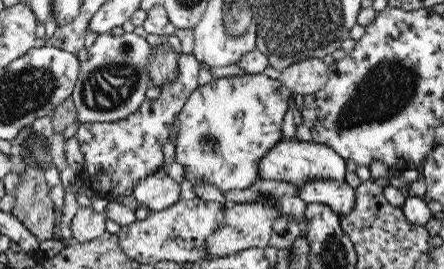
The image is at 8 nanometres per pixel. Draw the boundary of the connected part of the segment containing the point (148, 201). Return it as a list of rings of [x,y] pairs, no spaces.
[[[158,167],[152,175],[138,179],[132,187],[132,195],[148,209],[162,211],[176,203],[180,195],[180,185],[167,174],[167,167]]]

